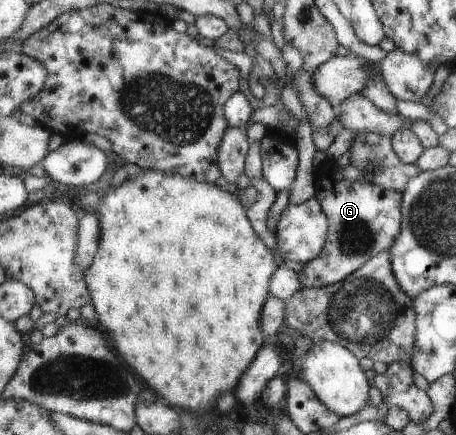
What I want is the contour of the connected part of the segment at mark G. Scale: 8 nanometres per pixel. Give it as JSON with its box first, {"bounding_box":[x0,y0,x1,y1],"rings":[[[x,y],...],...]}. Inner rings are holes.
{"bounding_box":[298,176,405,287],"rings":[[[318,176],[316,197],[329,218],[329,233],[322,252],[310,262],[304,264],[298,272],[299,279],[304,287],[325,287],[343,281],[371,258],[377,257],[381,252],[387,251],[396,242],[401,233],[405,220],[403,215],[403,194],[396,189],[389,189],[379,184],[358,179],[351,181],[342,176]]]}

